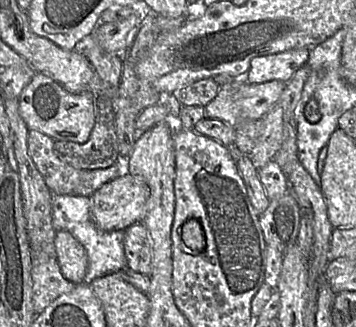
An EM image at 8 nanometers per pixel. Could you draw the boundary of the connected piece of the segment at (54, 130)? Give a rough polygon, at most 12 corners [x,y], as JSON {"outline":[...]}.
{"outline":[[37,72],[19,96],[29,130],[85,143],[92,92],[71,93]]}

